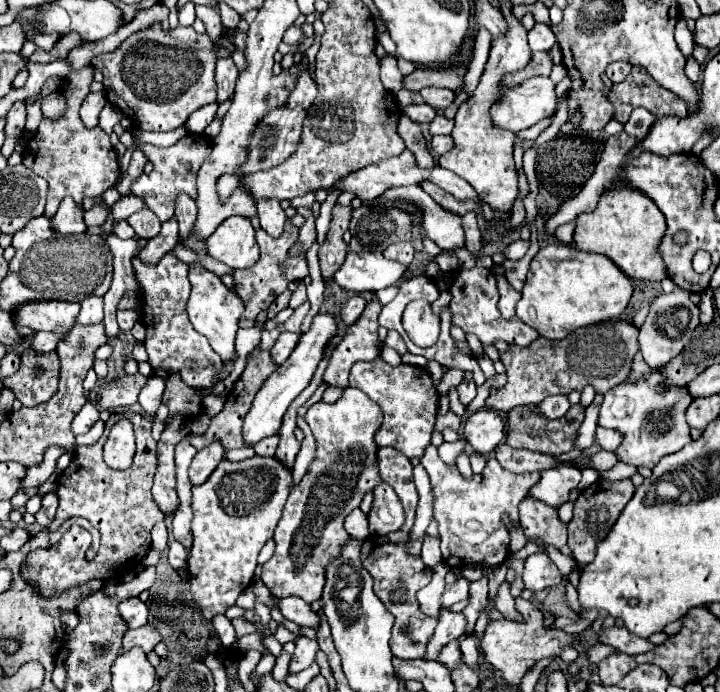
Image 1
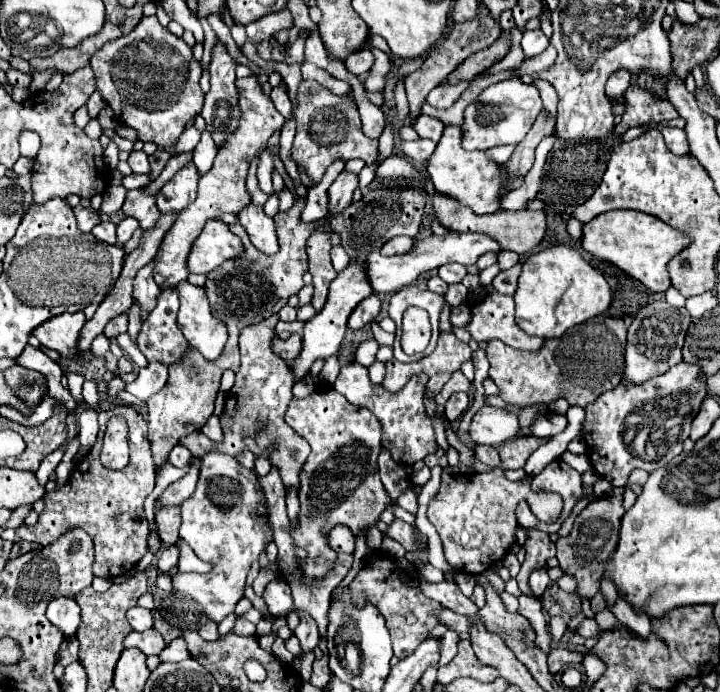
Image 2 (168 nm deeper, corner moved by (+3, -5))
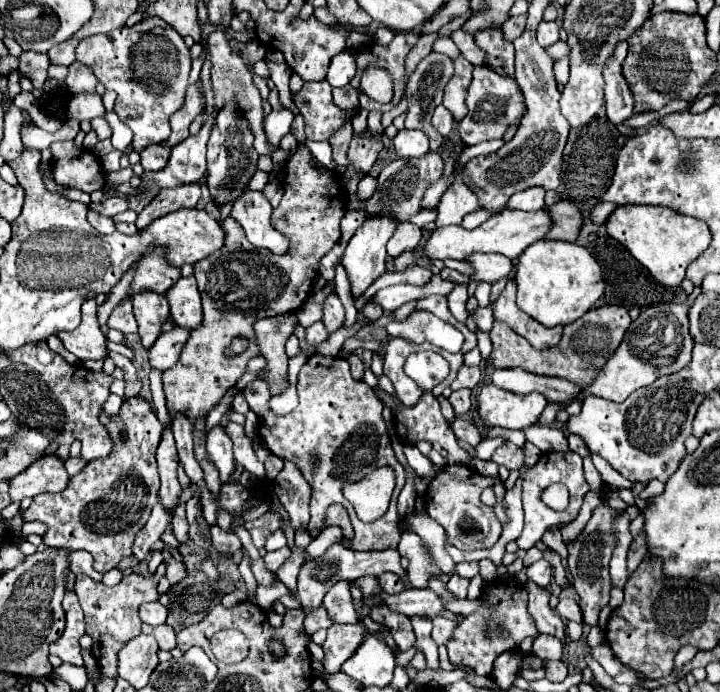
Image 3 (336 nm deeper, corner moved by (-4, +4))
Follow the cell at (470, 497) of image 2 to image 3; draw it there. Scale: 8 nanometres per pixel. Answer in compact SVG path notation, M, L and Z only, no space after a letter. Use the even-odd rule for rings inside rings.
M446 466L442 472L432 480L426 490L426 512L444 526L448 542L458 550L482 550L492 548L500 534L502 524L498 522L494 510L490 512L488 506L480 502L480 494L486 486L492 486L492 478L480 476L476 470L466 466Z

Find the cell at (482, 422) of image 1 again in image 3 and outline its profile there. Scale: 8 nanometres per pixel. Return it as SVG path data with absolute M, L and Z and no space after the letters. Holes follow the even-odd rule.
M484 384L478 394L478 414L492 426L522 430L534 426L548 400L540 392L514 394L494 384Z

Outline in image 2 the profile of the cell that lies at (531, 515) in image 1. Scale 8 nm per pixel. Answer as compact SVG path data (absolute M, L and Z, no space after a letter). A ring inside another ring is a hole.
M527 529L527 541L525 541L525 561L521 565L521 571L517 575L517 583L519 583L519 589L525 593L525 595L531 595L529 587L527 587L527 579L529 579L529 573L533 569L539 569L539 567L545 567L545 561L549 557L555 557L555 543L549 539L547 533L541 533L539 529Z

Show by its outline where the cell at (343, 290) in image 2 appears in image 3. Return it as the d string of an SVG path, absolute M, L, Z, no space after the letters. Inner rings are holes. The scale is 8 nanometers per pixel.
M368 216L364 224L356 230L356 234L350 238L348 248L342 258L342 266L346 268L350 286L352 286L352 296L354 300L378 278L384 274L384 264L386 264L386 244L390 236L396 230L396 220L388 220L388 216Z

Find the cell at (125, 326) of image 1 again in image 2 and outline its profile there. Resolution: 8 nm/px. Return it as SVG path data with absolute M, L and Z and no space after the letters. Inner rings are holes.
M127 313L111 319L111 321L107 323L107 327L105 327L103 333L105 333L109 339L113 339L113 337L117 337L117 335L121 335L121 333L127 333Z

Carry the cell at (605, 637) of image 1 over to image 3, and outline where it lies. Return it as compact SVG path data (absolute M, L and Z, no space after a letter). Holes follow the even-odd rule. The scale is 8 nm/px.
M564 598L560 600L560 604L556 606L556 612L566 618L566 620L572 620L572 622L582 622L582 612L580 612L580 606L576 600L572 598Z

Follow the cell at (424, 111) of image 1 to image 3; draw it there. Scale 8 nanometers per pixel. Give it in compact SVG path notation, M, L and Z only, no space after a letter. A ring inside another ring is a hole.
M438 106L434 110L434 116L432 116L432 126L442 134L442 136L448 136L452 132L452 126L454 126L454 116L444 108L444 106Z

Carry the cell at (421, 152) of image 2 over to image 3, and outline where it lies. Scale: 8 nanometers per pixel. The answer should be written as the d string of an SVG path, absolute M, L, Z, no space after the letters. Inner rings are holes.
M400 130L394 140L394 150L400 158L418 158L428 152L428 138L420 130Z

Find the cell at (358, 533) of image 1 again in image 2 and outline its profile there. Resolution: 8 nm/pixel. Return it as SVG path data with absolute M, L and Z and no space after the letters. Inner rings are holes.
M339 525L331 531L329 537L329 545L337 551L337 553L353 553L355 551L355 535L347 525Z

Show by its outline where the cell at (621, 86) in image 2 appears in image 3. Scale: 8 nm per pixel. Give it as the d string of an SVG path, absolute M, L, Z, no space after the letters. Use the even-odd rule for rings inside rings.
M622 40L616 44L614 54L608 58L608 64L604 64L604 106L606 106L606 116L612 124L624 124L632 116L632 94L628 90L628 84L624 76L620 74L622 62L626 58L628 44Z

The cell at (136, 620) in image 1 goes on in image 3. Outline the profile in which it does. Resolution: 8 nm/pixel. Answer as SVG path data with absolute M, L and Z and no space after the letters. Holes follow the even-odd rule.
M150 602L150 604L140 606L140 618L142 618L142 622L146 622L150 626L164 624L166 616L168 616L168 612L160 602Z

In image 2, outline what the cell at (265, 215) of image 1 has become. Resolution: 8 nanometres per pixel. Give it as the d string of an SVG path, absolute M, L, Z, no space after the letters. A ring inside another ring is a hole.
M247 205L241 213L239 213L239 223L247 229L251 243L267 255L273 255L279 251L279 241L275 235L275 225L273 225L273 217L269 217L263 207L257 205Z

